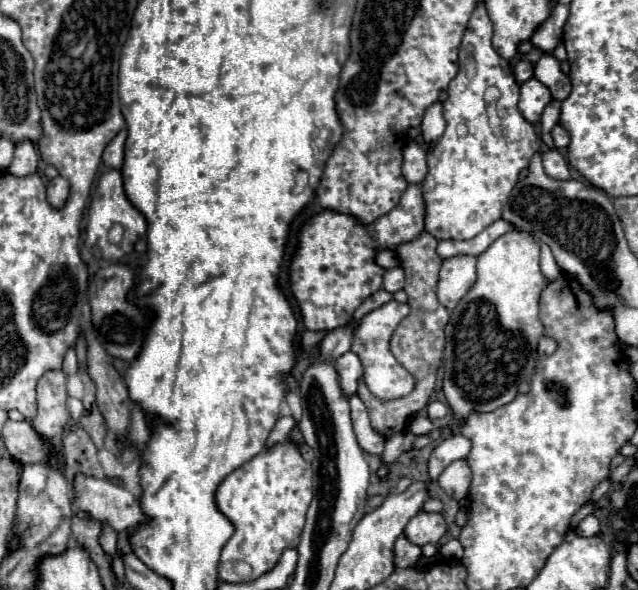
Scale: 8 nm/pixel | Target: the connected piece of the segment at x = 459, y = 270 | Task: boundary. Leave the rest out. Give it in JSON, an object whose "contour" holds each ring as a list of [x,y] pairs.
{"contour":[[[457,256],[443,260],[441,272],[439,272],[439,286],[437,286],[437,298],[439,302],[453,310],[457,302],[467,294],[467,290],[475,282],[475,258],[473,256]]]}

